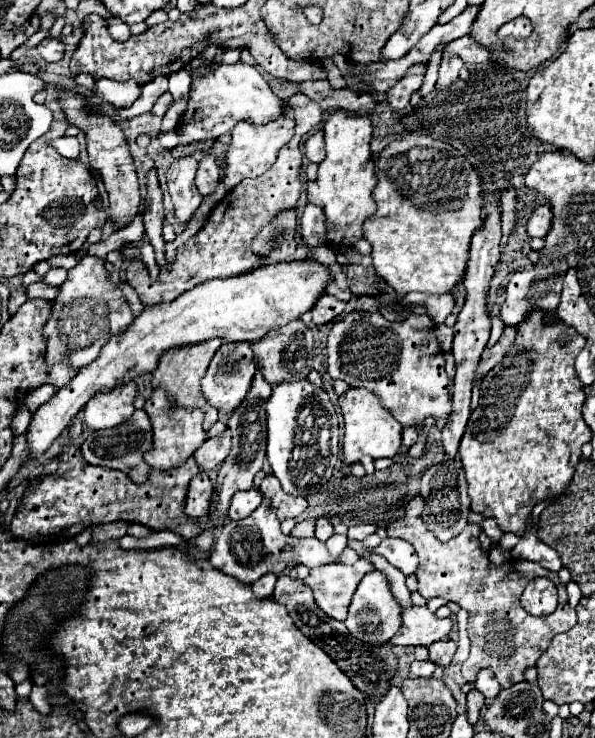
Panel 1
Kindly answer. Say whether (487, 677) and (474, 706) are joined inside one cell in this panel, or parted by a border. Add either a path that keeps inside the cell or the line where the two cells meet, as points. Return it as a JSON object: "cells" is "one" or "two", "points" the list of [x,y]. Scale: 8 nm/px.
{"cells":"two","points":[[474,688],[477,689],[477,691],[480,691],[486,698]]}

